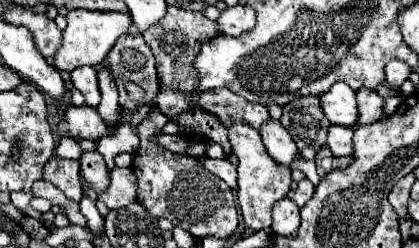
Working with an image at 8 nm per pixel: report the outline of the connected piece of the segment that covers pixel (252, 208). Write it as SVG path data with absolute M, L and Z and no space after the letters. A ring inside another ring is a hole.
M238 121L228 127L228 141L232 145L232 153L238 157L238 203L244 217L244 223L252 231L268 229L272 223L270 211L278 199L284 199L290 191L290 167L276 163L262 145L260 133L252 131L246 121Z

